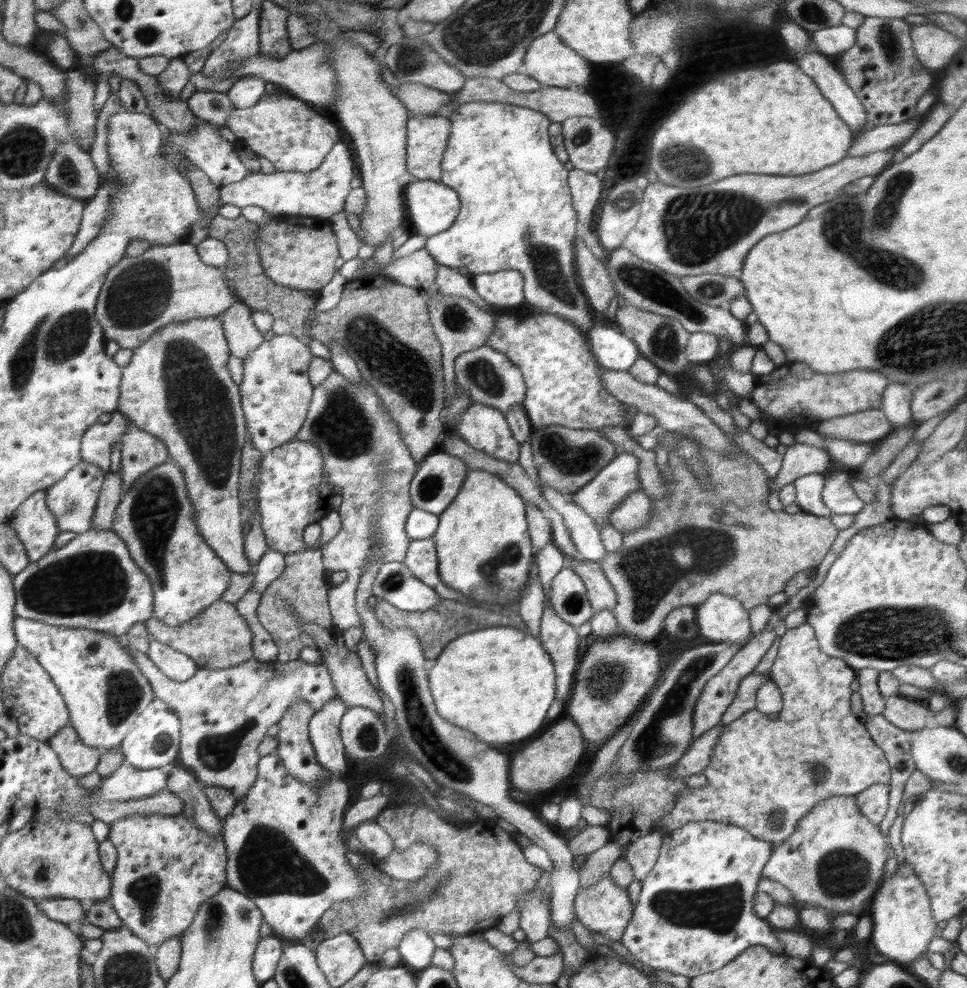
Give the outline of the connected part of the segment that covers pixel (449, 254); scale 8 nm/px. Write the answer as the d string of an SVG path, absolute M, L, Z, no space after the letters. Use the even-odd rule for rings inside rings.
M476 102L460 105L456 108L456 113L445 114L448 120L450 120L450 135L447 141L445 153L441 162L442 174L440 181L442 184L454 189L460 197L460 212L454 220L452 226L448 226L448 230L439 232L434 236L427 237L424 244L424 252L430 255L433 259L436 259L438 263L448 265L454 268L464 266L468 268L470 277L480 275L483 273L493 273L506 269L514 269L520 271L524 278L524 302L527 302L538 310L539 313L548 313L552 315L558 315L562 319L570 321L578 327L578 331L584 335L586 344L589 344L590 328L594 326L596 321L594 313L590 308L587 298L583 294L580 284L576 283L576 266L575 266L575 238L576 238L576 210L572 206L571 192L567 183L569 166L561 163L558 157L552 151L551 137L549 136L548 126L550 117L544 114L538 109L528 108L525 106L516 105L513 102Z

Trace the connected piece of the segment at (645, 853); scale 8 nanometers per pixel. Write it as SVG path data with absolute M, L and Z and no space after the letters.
M654 831L654 833L648 833L648 835L640 837L628 847L625 858L632 865L633 880L643 879L652 870L658 858L664 836L665 832Z

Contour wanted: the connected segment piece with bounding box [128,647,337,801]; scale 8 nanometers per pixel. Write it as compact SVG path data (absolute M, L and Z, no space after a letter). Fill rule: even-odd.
M130 648L132 660L151 683L155 698L164 700L179 715L178 763L198 777L199 787L216 786L242 800L258 776L258 745L268 728L280 721L294 699L306 699L312 712L320 711L336 690L322 662L306 663L300 657L290 662L252 659L234 667L198 669L184 682L170 680L145 652Z

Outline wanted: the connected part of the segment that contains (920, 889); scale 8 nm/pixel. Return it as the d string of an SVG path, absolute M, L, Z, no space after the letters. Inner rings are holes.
M904 860L904 864L898 865L888 879L883 878L878 891L876 891L876 896L872 900L871 911L873 920L871 939L877 951L881 955L888 957L890 962L894 962L903 966L904 970L908 970L909 964L919 958L920 953L928 952L928 943L934 937L938 923L932 918L930 897L928 897L926 887L924 887L924 883L916 875L916 871L912 869L912 865L908 861Z

